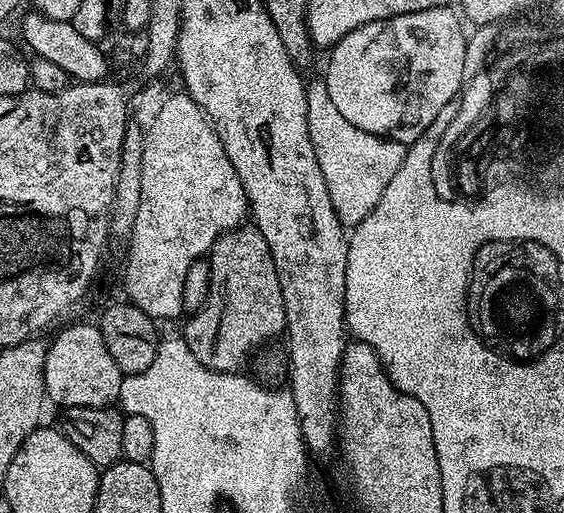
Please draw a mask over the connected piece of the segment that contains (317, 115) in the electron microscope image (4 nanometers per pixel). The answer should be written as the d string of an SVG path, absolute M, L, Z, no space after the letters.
M323 80L307 83L306 92L306 124L310 128L310 140L314 144L314 152L318 156L318 164L322 168L322 177L326 180L326 189L330 192L330 204L334 204L334 212L338 220L346 228L351 228L366 220L370 212L374 212L374 204L382 200L382 192L394 180L398 168L402 168L402 160L406 149L405 143L395 142L389 138L383 138L370 132L362 132L355 124L350 124L342 112L330 100L330 92Z

